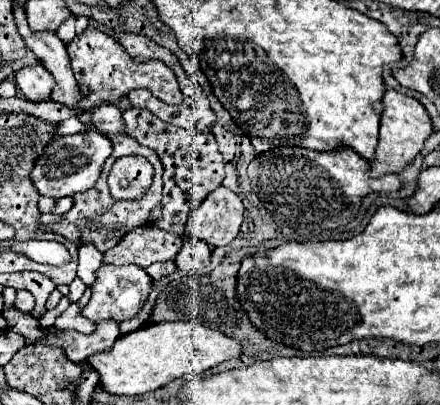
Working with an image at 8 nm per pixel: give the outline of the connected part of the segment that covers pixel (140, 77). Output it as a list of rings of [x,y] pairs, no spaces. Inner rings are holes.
[[[88,25],[84,29],[84,33],[76,35],[68,43],[68,53],[72,59],[72,71],[76,75],[78,85],[84,85],[88,89],[88,93],[82,95],[82,99],[78,103],[80,109],[84,109],[84,111],[90,111],[102,103],[118,103],[132,89],[138,89],[138,87],[148,89],[154,97],[158,97],[160,101],[170,103],[170,105],[180,105],[184,101],[178,79],[168,65],[164,65],[158,59],[150,59],[144,63],[132,59],[110,35],[106,35],[104,31],[100,31],[94,25]]]

